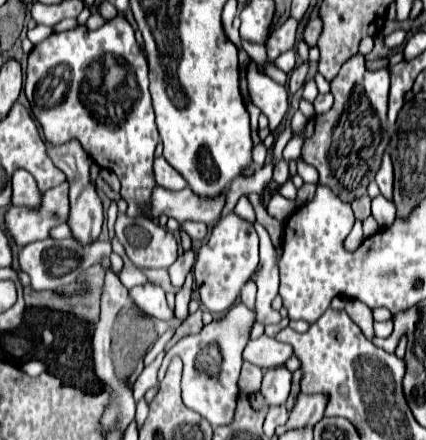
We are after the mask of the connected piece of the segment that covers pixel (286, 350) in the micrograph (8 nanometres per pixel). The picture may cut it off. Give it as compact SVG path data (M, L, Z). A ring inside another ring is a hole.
M261 335L255 341L249 341L243 351L243 359L261 367L263 371L283 367L287 363L287 359L291 359L291 357L293 357L291 345L279 343L277 339L271 339L267 335Z

